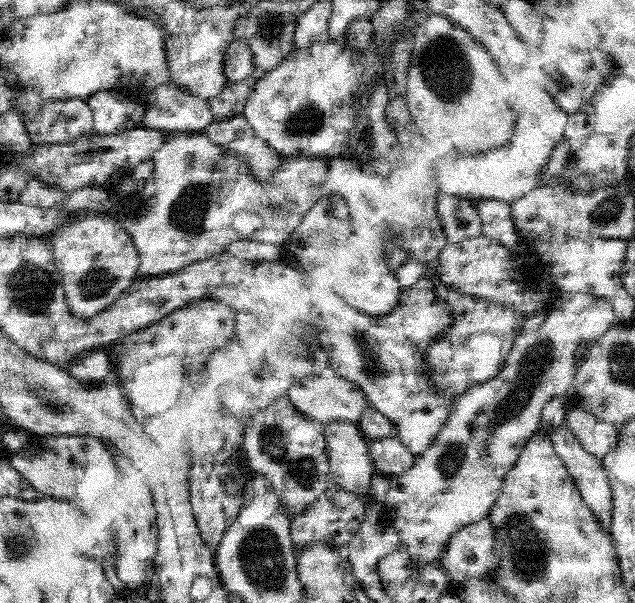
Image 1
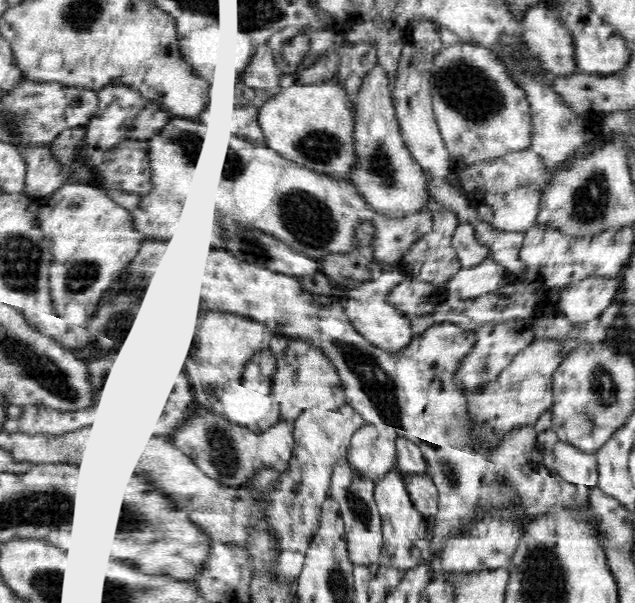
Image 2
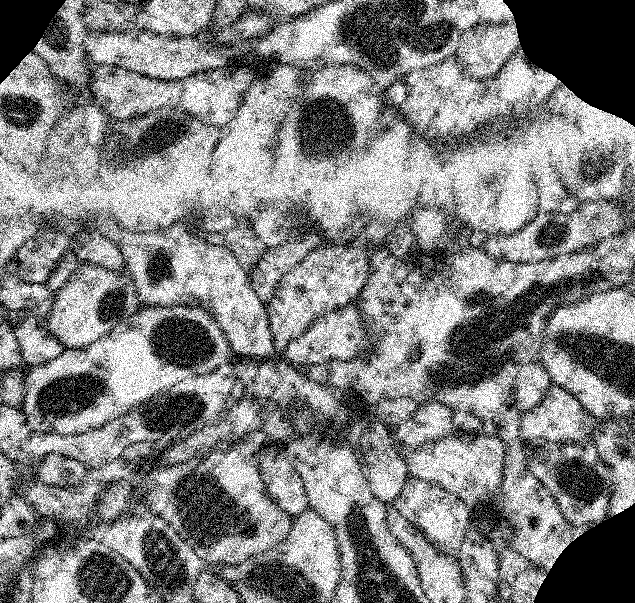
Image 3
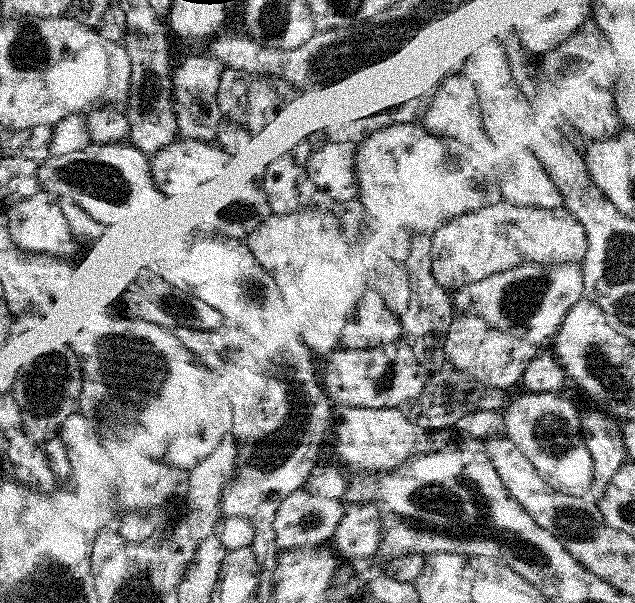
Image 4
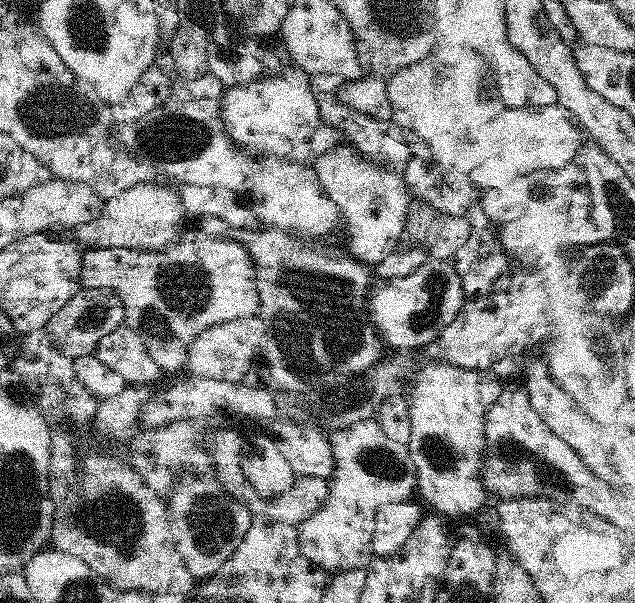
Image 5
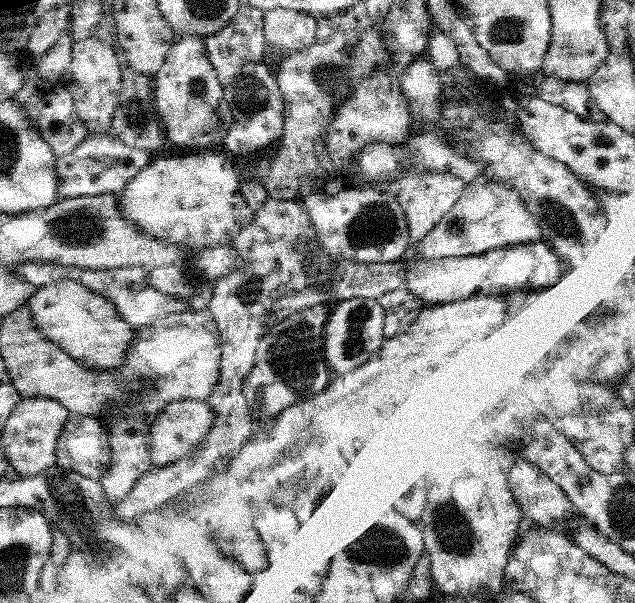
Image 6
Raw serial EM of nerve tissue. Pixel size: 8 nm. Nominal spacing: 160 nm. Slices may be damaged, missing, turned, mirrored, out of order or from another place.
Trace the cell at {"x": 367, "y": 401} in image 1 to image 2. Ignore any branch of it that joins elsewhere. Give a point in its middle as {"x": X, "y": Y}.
{"x": 372, "y": 450}

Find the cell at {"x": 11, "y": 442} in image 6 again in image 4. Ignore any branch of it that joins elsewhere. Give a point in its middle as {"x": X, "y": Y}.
{"x": 50, "y": 380}

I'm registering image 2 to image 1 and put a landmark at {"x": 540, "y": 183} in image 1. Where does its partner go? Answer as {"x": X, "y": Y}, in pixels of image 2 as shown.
{"x": 559, "y": 201}

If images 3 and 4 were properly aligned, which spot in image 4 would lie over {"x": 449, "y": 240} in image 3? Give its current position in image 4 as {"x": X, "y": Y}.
{"x": 497, "y": 431}

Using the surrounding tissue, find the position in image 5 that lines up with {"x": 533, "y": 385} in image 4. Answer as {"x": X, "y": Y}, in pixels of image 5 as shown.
{"x": 591, "y": 286}

